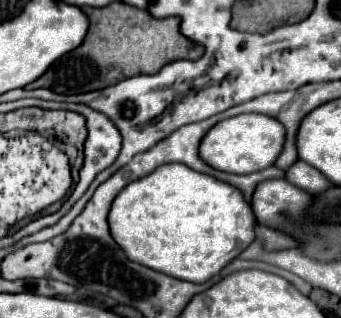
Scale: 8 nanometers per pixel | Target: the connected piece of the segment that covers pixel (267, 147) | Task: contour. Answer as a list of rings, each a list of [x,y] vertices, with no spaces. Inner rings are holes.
[[[241,114],[229,120],[217,122],[205,136],[199,146],[199,156],[217,170],[233,174],[249,174],[273,166],[277,156],[283,150],[285,128],[271,116],[265,114]]]

